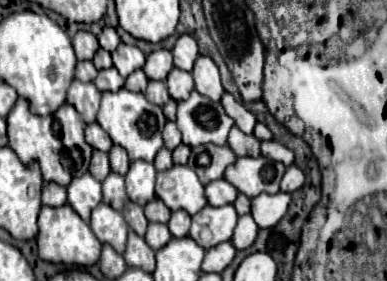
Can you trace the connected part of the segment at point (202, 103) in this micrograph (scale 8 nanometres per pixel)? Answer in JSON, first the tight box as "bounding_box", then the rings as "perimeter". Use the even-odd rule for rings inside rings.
{"bounding_box":[176,91,234,147],"perimeter":[[[192,91],[186,101],[178,103],[176,125],[182,133],[182,141],[190,147],[198,147],[206,143],[226,145],[234,121],[226,115],[220,103]]]}

